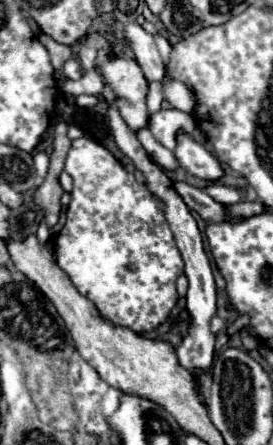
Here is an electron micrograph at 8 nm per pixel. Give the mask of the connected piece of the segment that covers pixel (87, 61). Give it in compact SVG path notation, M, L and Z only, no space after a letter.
M89 34L83 42L81 42L81 48L79 48L79 62L85 70L93 70L95 66L95 58L97 58L97 52L101 48L107 46L107 40L103 34Z

